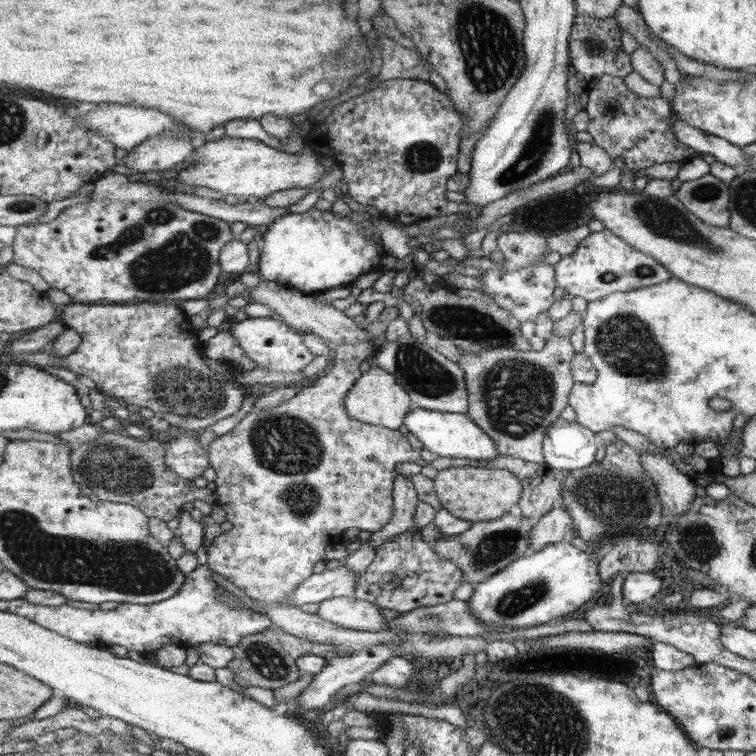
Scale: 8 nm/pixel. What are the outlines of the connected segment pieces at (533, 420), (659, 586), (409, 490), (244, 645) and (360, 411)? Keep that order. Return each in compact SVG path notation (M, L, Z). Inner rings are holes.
M554 336L540 351L524 351L513 347L485 349L473 354L463 351L457 364L465 371L470 402L468 415L495 439L501 454L537 464L546 462L544 438L547 429L561 419L561 412L567 408L570 394L578 387L571 374L571 360L575 354L570 336Z
M655 572L628 573L621 589L627 604L653 604L654 596L663 590L663 580Z
M398 474L394 486L395 514L392 521L382 530L372 533L367 541L370 546L379 547L386 542L391 542L397 535L415 528L414 514L419 504L415 484L410 477Z
M274 625L259 634L250 634L242 638L234 650L234 659L228 668L235 674L235 682L243 688L247 686L260 686L271 691L281 686L287 686L291 682L297 682L303 671L298 667L298 658L308 654L325 656L332 646L311 642L299 638L294 634Z
M379 366L371 368L363 374L346 398L346 409L351 418L371 425L385 426L391 430L404 430L404 422L406 416L412 411L413 400L405 387L398 381L397 377Z

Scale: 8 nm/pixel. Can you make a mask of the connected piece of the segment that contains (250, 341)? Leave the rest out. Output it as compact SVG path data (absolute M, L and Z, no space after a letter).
M247 317L237 323L232 323L230 331L238 340L240 347L249 358L255 361L259 368L271 369L281 373L301 373L315 360L315 354L305 346L304 333L296 331L281 318Z

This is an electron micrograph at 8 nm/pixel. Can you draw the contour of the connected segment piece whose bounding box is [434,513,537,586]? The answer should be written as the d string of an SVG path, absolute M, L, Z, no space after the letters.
M509 513L491 522L475 522L469 530L458 536L442 536L435 540L435 550L440 554L440 558L448 558L464 572L464 582L476 586L485 582L488 577L505 570L518 558L534 553L530 547L530 532L535 525L537 518L512 516Z

